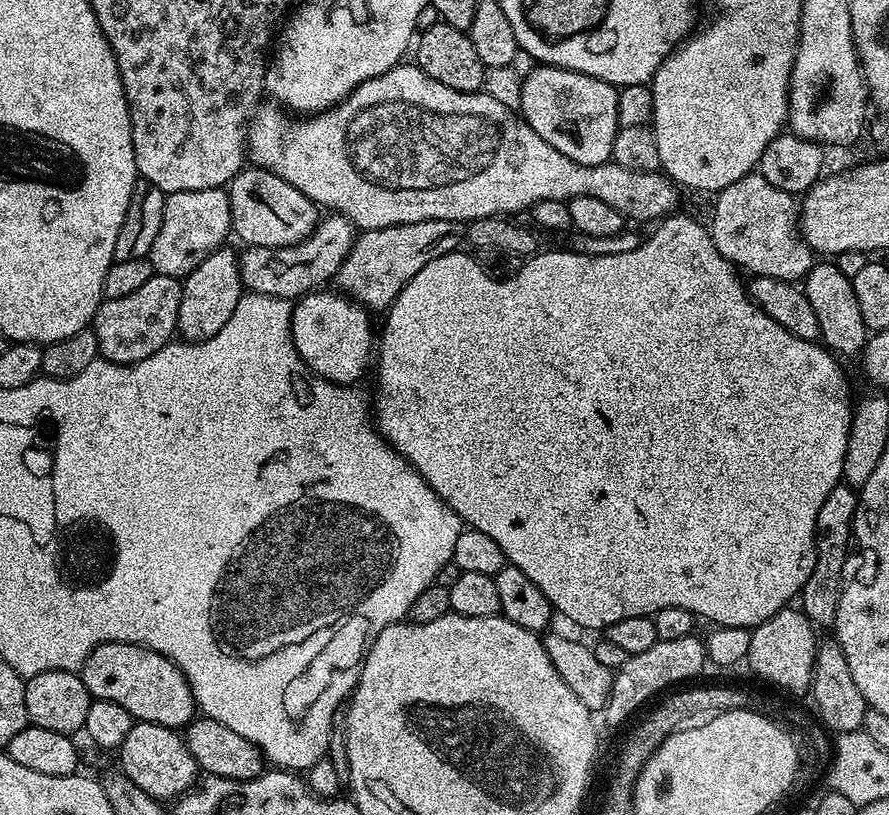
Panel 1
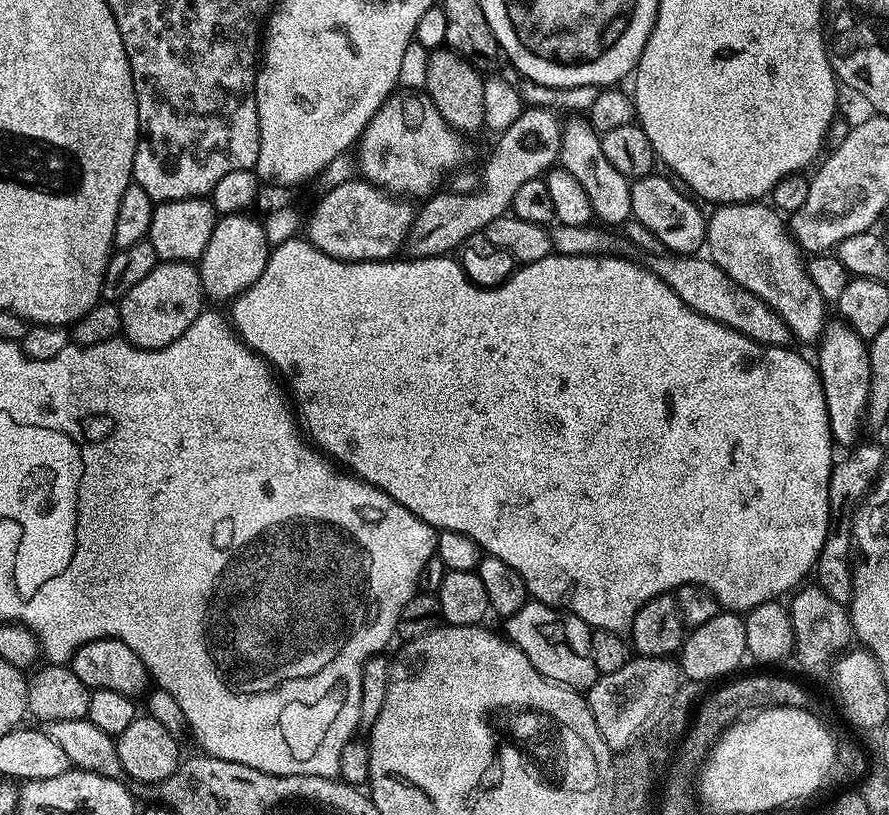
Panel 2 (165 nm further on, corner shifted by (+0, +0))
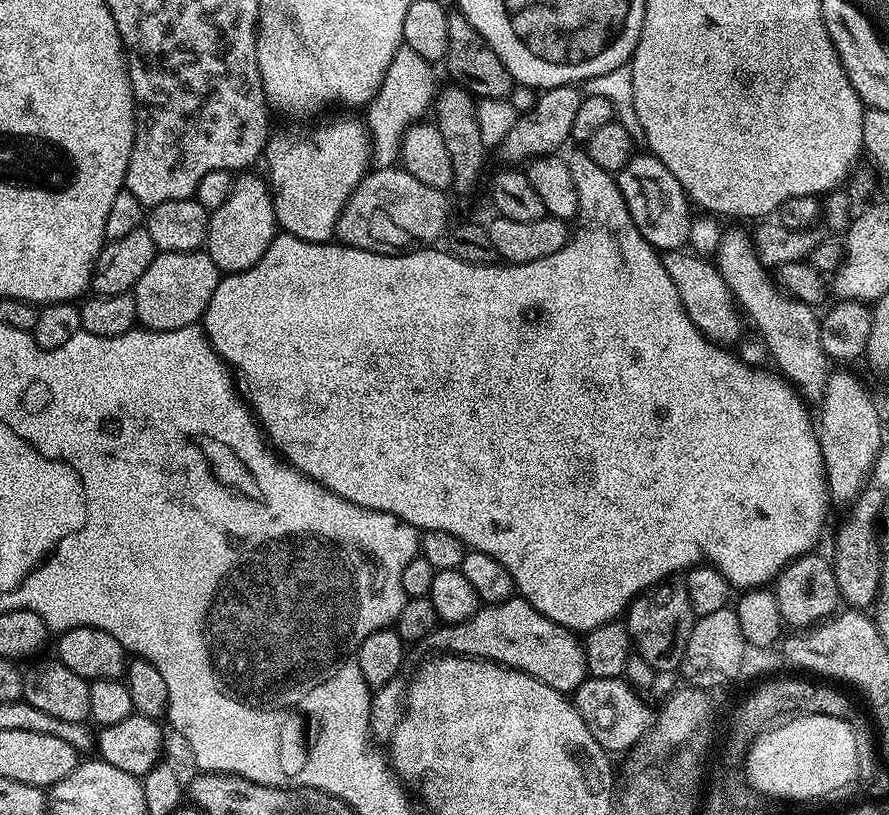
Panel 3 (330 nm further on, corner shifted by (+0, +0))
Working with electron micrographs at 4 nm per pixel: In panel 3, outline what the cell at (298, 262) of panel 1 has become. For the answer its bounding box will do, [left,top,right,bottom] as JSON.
[335,167,449,254]

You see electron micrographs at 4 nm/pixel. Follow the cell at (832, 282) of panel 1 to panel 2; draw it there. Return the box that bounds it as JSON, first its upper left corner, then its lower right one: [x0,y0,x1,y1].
[818,319,870,446]

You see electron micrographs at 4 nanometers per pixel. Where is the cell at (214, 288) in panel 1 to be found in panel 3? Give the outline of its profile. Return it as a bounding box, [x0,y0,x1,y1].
[208,174,278,273]

